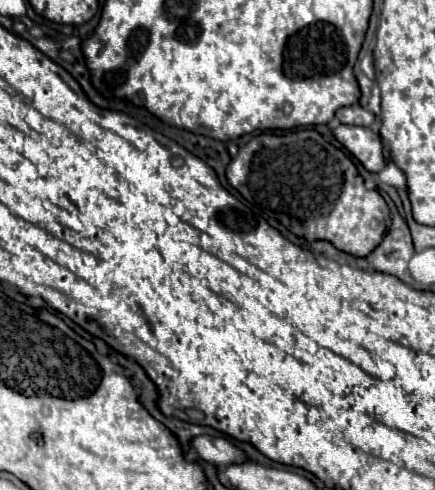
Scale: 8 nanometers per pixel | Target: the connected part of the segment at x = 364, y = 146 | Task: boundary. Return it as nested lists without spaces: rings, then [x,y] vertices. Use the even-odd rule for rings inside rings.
[[[338,125],[334,129],[336,139],[372,173],[378,173],[384,169],[384,147],[382,137],[374,133],[368,127],[358,125]]]

